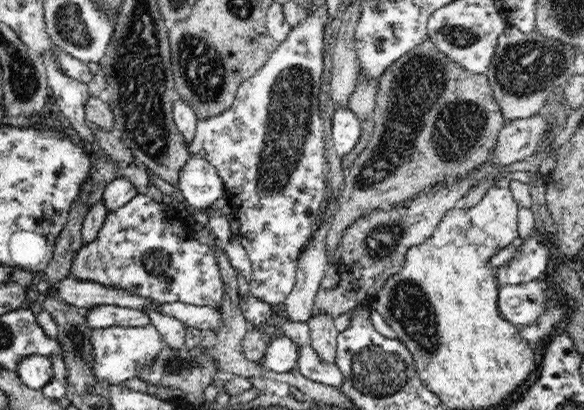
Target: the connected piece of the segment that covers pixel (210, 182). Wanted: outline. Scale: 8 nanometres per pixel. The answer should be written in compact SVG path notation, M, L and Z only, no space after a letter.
M192 155L183 165L177 188L182 193L187 210L202 211L214 201L226 196L218 170L204 157Z

